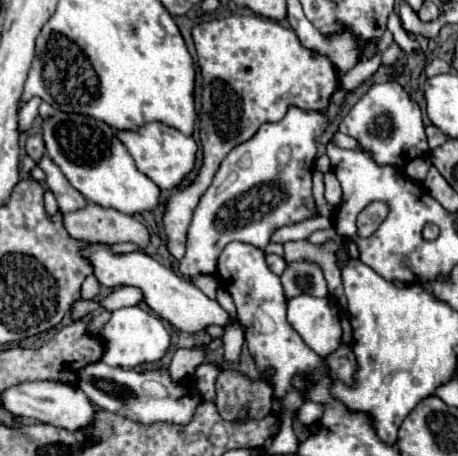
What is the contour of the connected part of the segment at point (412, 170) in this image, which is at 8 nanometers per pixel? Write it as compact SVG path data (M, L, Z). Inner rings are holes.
M424 156L424 158L416 158L416 160L408 162L404 170L406 170L406 174L408 174L412 180L422 182L422 180L426 178L426 172L428 172L428 168L430 168L430 166L432 166L430 158L428 158L428 156Z

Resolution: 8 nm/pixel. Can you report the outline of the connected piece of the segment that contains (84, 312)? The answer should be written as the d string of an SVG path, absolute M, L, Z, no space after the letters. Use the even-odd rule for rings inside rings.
M78 300L70 308L70 316L72 316L72 320L82 320L84 316L88 316L94 310L96 310L96 302L94 300Z

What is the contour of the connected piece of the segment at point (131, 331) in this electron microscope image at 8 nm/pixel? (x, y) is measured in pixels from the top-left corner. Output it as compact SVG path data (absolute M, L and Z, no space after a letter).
M140 306L114 310L110 322L102 328L100 336L104 338L102 360L108 366L118 366L118 368L136 368L142 364L154 364L168 352L172 344L172 338L164 328L162 320L148 310L142 310Z

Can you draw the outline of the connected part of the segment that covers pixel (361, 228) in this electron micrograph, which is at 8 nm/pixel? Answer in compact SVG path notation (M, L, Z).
M372 202L368 204L356 218L356 228L358 236L368 238L376 232L376 228L386 220L388 216L388 204L386 202Z

